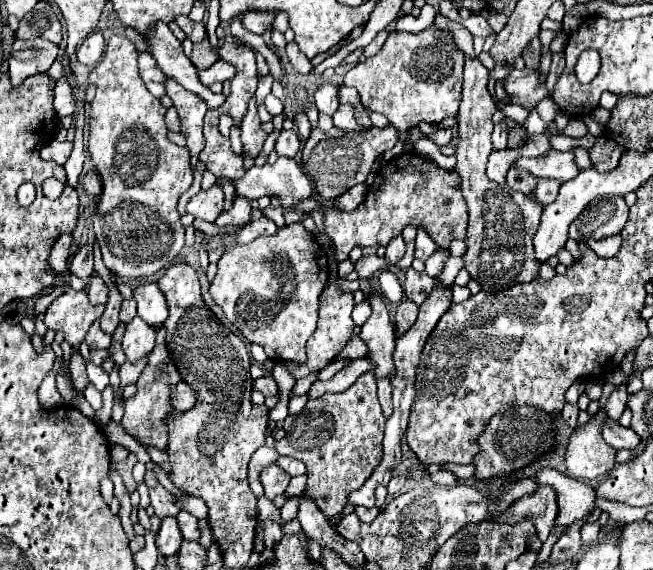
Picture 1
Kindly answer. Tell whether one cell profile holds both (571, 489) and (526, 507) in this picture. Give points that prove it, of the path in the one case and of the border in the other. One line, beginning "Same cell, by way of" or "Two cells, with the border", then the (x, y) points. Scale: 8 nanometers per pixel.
Two cells, with the border (539, 486), (552, 486), (552, 489), (555, 490), (556, 501), (558, 504), (558, 514), (555, 520), (555, 526)

